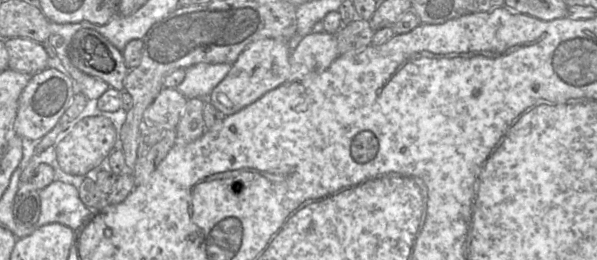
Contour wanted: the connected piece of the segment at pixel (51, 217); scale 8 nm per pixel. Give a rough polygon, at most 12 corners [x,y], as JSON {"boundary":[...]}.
{"boundary":[[53,181],[39,191],[36,228],[78,230],[93,213],[78,188]]}

